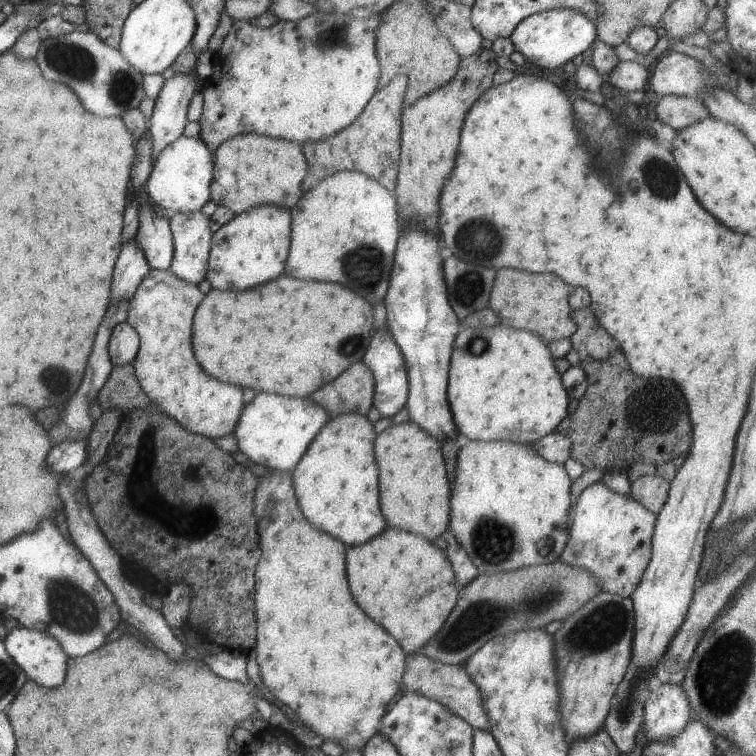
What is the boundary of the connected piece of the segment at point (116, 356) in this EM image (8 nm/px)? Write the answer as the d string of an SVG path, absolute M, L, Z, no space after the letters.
M125 321L117 323L109 335L106 352L111 366L131 363L138 351L139 337Z

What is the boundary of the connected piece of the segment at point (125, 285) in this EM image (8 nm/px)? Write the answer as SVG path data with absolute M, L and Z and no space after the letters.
M134 238L123 244L111 278L111 300L116 303L130 299L148 270L147 261Z

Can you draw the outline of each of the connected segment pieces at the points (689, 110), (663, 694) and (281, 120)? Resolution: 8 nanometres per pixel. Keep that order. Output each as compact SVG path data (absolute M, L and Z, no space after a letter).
M662 95L655 109L658 120L676 131L709 117L706 106L696 97Z
M655 683L644 702L643 728L647 742L673 738L691 719L691 708L680 684Z
M313 11L311 14L305 15L296 21L277 21L275 24L259 28L249 24L249 21L233 21L229 31L223 38L221 47L216 50L212 59L211 84L207 84L207 88L202 91L202 111L199 115L198 124L200 125L199 138L213 152L217 145L225 139L231 138L233 134L263 134L263 136L273 136L273 138L285 138L285 140L295 140L295 142L307 142L307 140L317 140L323 136L329 136L333 132L337 132L339 128L347 126L353 118L363 110L365 102L371 98L373 90L377 88L377 74L379 74L379 66L377 66L377 57L375 54L375 33L380 14L370 14L367 18L359 19L356 15L340 15L337 13Z

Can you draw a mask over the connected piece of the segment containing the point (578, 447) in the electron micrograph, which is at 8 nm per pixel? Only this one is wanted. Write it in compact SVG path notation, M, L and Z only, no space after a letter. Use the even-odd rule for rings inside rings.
M618 347L605 360L581 355L578 365L586 374L586 391L578 400L574 412L567 413L554 428L570 438L572 459L604 473L611 471L611 468L628 471L629 466L635 466L635 456L645 456L645 452L653 452L653 465L669 456L688 452L692 428L687 416L687 404L681 390L677 390L673 382L633 374ZM621 440L623 446L615 446L615 442L619 444Z

